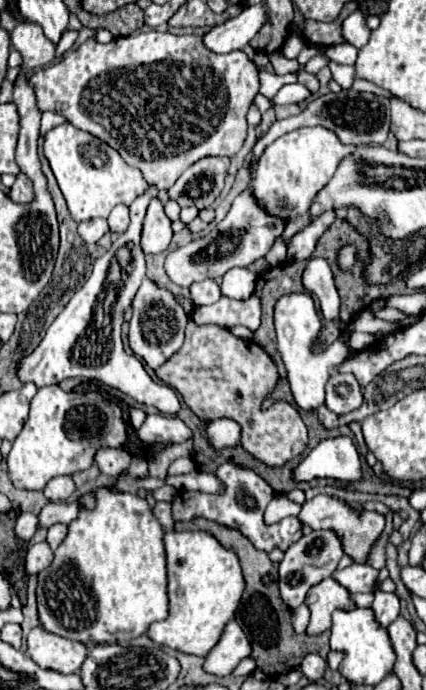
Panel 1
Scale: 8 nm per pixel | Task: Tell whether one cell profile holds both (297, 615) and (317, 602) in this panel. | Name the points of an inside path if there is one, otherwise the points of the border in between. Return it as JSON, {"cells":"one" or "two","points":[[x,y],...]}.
{"cells":"two","points":[[304,634],[306,628],[308,627],[310,619],[310,611],[305,603]]}

